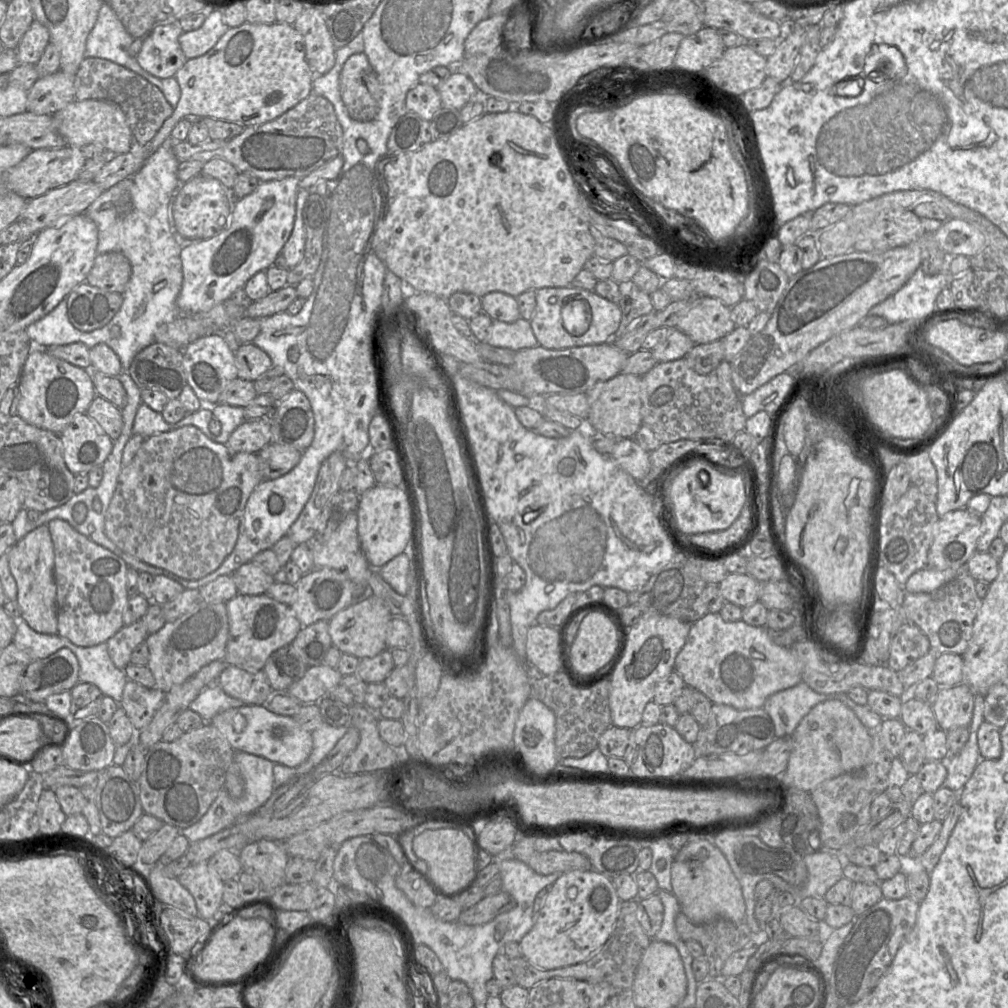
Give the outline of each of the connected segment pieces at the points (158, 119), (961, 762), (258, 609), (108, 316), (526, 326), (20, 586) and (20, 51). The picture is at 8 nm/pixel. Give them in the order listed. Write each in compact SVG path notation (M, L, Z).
M85 57L75 74L75 99L109 100L123 110L131 128L134 144L148 146L174 109L162 91L139 74L110 60Z
M980 694L974 695L974 708L969 725L969 739L964 747L946 760L947 776L943 786L959 793L974 773L981 755L978 747L978 729L984 721L984 700Z
M237 594L226 603L229 620L229 639L224 661L241 669L258 672L277 649L288 646L302 628L291 608L267 594Z
M83 282L69 293L66 301L71 324L80 331L91 332L110 322L123 303L123 295Z
M522 317L512 323L492 320L484 342L494 347L511 349L515 352L539 345L530 322Z
M42 525L17 541L8 551L10 572L17 585L20 618L34 631L57 633L56 584L54 580L54 551L47 525Z
M34 20L16 48L19 64L36 65L49 44L49 40L49 30L42 23Z

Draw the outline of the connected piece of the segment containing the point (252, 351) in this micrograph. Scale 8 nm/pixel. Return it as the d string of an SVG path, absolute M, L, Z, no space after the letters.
M253 342L241 344L235 352L237 377L255 381L272 367L268 354Z

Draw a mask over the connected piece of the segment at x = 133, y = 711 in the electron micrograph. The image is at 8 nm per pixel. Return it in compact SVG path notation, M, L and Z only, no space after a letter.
M128 680L119 703L136 731L144 729L152 720L165 697L157 688L146 688Z

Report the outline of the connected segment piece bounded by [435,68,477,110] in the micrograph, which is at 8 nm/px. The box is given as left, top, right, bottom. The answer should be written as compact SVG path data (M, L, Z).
M455 69L450 77L438 87L442 106L461 109L477 93L473 81L461 70Z

